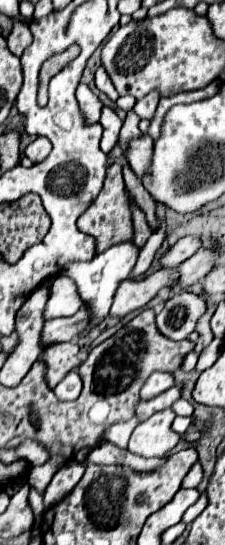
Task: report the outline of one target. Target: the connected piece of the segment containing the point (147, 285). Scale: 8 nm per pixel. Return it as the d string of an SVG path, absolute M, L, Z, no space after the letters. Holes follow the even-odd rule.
M165 269L165 271L153 273L145 279L125 279L125 281L121 281L121 285L117 287L109 315L111 317L125 317L127 313L145 307L157 295L161 285L167 287L175 279L177 279L177 269ZM165 279L169 279L169 283L165 283Z

